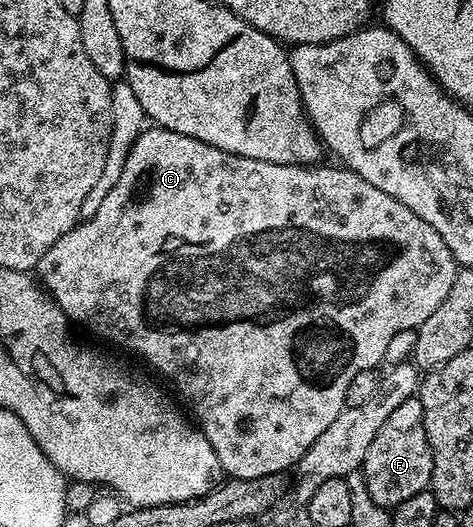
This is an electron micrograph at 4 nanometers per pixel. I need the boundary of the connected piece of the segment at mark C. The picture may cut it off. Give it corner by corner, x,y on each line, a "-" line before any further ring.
143,128
124,163
124,171
120,171
120,179
116,179
116,187
108,191
96,215
87,221
79,221
68,235
52,243
36,270
45,292
54,298
75,326
83,325
96,336
107,337
110,341
122,337
128,348
135,349
152,368
159,369
178,388
179,395
194,408
193,420
208,443
212,443
212,451
216,451
216,459
220,459
220,467
227,478
260,479
264,475
293,470
304,451
308,451
308,447
336,423
346,408
348,382
359,371
377,370
394,337
417,330
424,319
440,307
444,295
448,295
452,287
456,272
454,256
448,251
448,243
440,239
431,225
421,221
413,211
404,207
404,203
392,199
392,195
372,187
372,183
351,169
318,168
322,167
277,165
248,159
225,153
200,139
180,135
171,129

